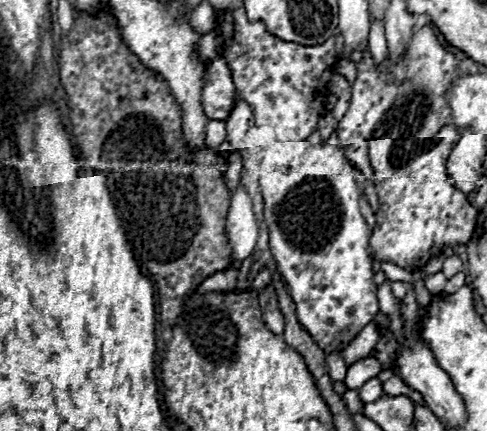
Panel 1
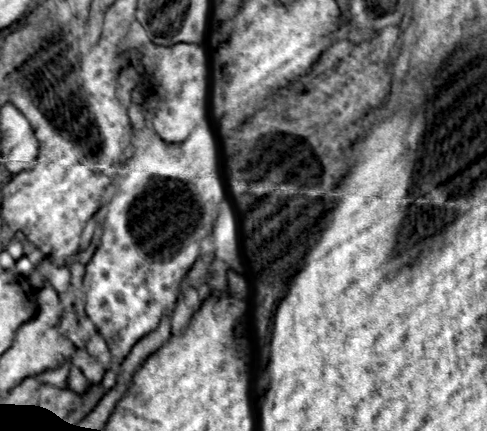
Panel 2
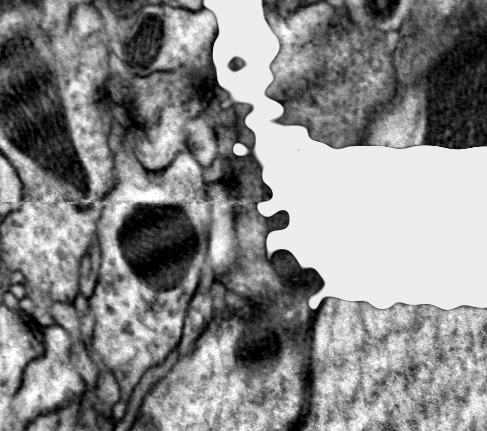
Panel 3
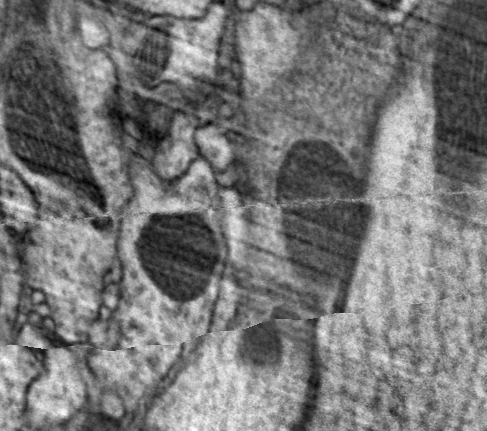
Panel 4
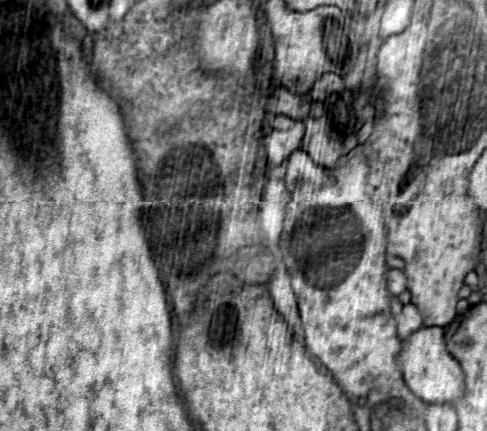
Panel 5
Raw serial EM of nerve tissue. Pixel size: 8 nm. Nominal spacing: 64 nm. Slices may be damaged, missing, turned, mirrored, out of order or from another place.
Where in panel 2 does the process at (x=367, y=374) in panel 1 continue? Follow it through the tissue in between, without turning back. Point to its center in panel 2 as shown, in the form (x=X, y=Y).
(x=37, y=348)

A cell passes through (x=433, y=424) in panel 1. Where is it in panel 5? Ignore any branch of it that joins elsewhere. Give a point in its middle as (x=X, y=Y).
(x=440, y=419)

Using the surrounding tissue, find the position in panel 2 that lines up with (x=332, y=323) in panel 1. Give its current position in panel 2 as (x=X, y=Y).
(x=123, y=320)

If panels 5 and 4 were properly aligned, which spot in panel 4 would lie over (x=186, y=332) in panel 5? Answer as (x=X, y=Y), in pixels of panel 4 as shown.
(x=300, y=334)

